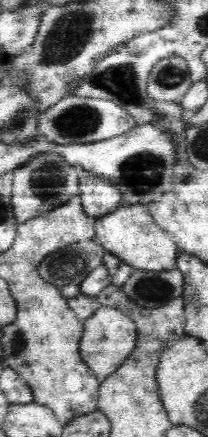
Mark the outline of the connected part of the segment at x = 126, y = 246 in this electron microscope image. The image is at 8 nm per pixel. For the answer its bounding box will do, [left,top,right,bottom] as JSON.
[95,202,179,272]

